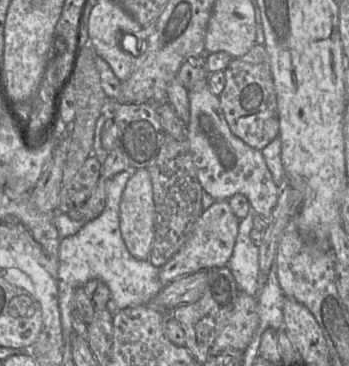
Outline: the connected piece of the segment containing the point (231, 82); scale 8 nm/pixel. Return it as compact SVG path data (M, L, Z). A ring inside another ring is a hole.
M256 43L245 55L233 58L224 74L225 86L219 100L226 122L236 137L261 151L279 135L277 96L265 46Z

